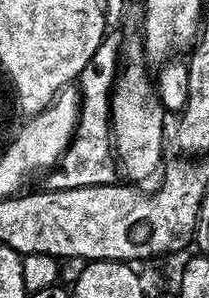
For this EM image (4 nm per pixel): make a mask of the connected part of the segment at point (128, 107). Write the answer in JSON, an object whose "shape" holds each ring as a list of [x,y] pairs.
{"shape":[[[134,36],[123,42],[123,65],[120,67],[117,80],[113,84],[113,93],[111,95],[111,133],[113,135],[113,145],[115,147],[116,157],[119,159],[120,169],[123,171],[126,179],[134,183],[144,183],[144,178],[149,178],[158,173],[163,166],[163,157],[161,158],[161,149],[165,146],[165,118],[167,111],[161,105],[155,89],[154,79],[151,77],[151,70],[147,65],[145,56],[145,47],[140,37]]]}

